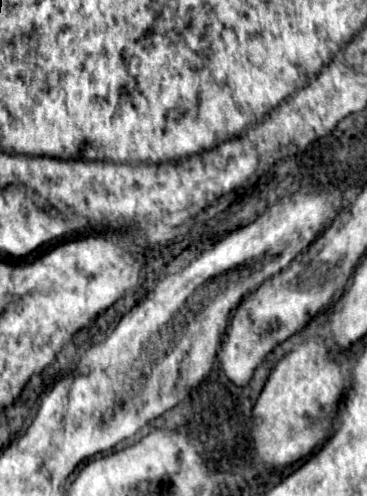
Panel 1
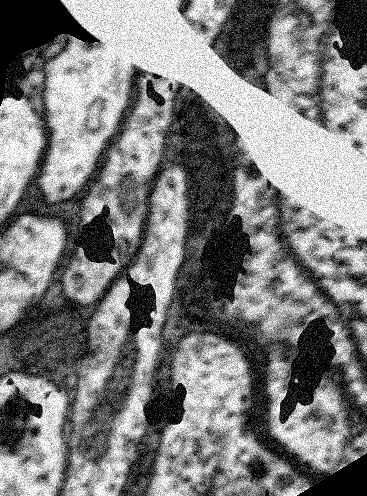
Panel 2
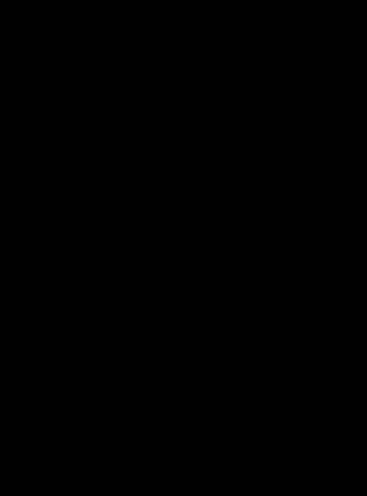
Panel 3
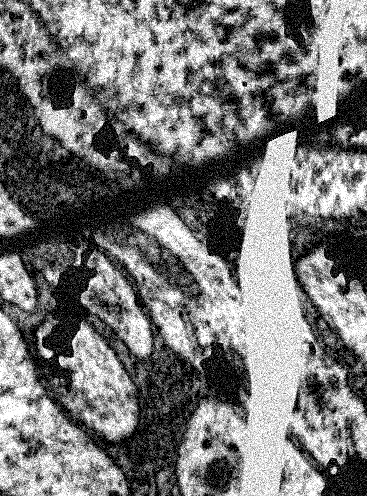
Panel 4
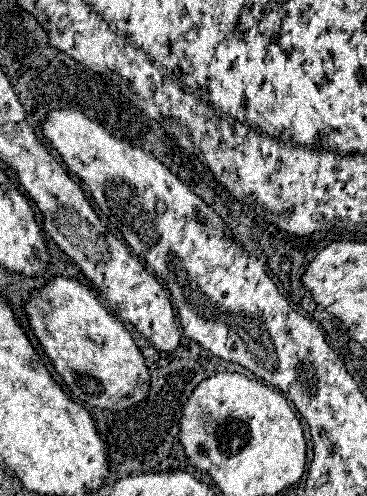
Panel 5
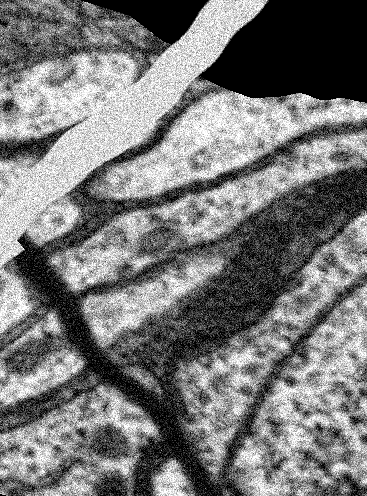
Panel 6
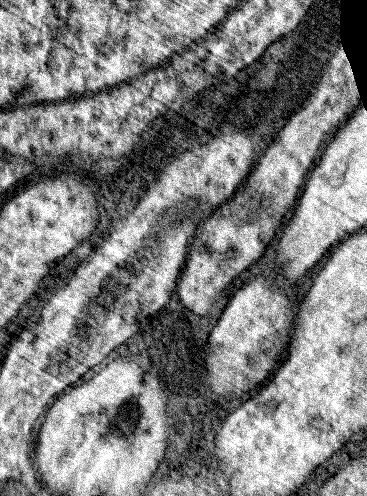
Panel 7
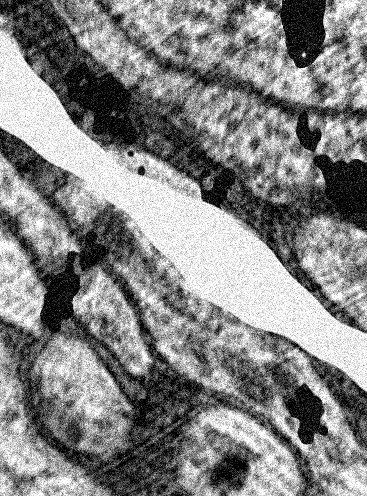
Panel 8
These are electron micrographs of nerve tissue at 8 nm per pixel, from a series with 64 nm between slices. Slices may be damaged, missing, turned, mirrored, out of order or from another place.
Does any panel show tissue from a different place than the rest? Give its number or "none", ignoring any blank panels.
none

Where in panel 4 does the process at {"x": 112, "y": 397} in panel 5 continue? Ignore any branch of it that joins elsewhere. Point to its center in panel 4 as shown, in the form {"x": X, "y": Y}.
{"x": 83, "y": 371}

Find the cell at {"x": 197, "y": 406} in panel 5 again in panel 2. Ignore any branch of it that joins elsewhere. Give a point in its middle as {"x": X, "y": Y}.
{"x": 4, "y": 456}

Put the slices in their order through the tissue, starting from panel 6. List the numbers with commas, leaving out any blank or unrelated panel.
6, 2, 7, 1, 4, 8, 5

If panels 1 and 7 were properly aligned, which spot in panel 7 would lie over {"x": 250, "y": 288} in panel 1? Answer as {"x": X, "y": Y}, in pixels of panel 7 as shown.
{"x": 202, "y": 220}

